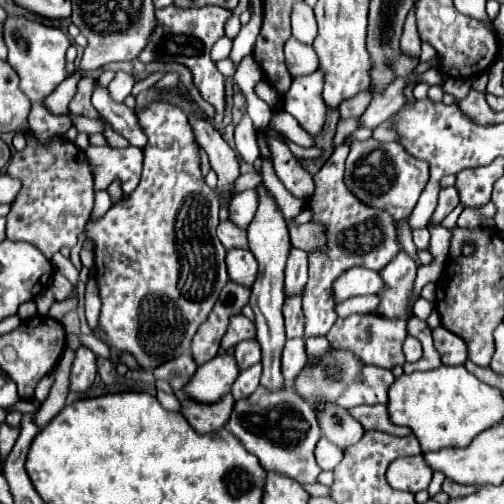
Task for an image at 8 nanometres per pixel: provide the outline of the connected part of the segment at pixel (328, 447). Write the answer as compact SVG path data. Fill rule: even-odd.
M322 437L316 445L316 459L324 471L334 469L342 461L342 449L336 447L334 443L330 443L326 437Z

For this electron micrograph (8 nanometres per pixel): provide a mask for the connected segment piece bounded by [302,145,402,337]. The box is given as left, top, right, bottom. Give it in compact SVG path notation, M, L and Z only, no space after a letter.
M338 145L326 159L322 169L314 175L314 193L306 201L306 209L312 211L312 221L324 225L328 247L324 251L308 253L308 283L302 295L302 309L306 315L306 337L326 335L338 319L332 295L332 283L350 267L362 265L372 271L384 269L396 253L402 249L396 241L396 221L388 211L376 211L376 207L364 207L344 185L344 159L348 155L346 145Z

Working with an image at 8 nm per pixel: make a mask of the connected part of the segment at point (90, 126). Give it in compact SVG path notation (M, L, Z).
M68 113L72 125L76 127L76 131L80 133L102 133L104 131L104 125L100 121L94 121L94 119L88 119L84 115L72 115Z

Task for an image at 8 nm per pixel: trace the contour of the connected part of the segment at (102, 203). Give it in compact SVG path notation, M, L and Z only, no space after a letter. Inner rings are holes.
M95 191L94 208L91 218L100 218L108 209L112 207L112 199L108 195L108 191Z

